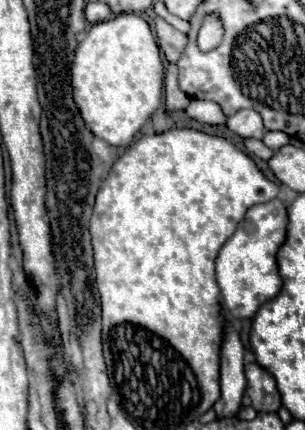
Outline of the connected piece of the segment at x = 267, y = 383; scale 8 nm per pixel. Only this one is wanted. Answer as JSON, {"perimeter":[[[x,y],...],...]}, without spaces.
{"perimeter":[[[248,363],[246,365],[246,393],[252,399],[252,407],[256,411],[268,411],[268,413],[276,413],[280,407],[280,393],[276,389],[274,377],[262,369],[256,363]]]}

